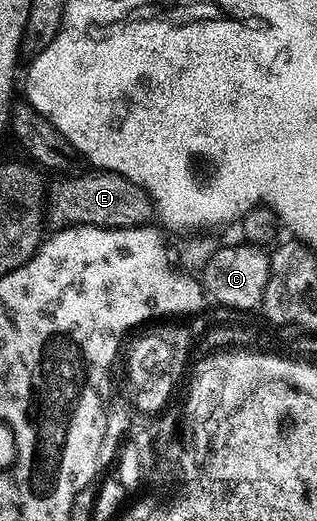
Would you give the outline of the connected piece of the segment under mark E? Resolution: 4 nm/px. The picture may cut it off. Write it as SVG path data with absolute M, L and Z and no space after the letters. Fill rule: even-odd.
M95 168L89 174L76 172L60 176L46 190L46 222L53 231L65 226L101 226L107 230L130 228L151 223L154 218L152 198L138 184L126 180L121 174L109 174Z

